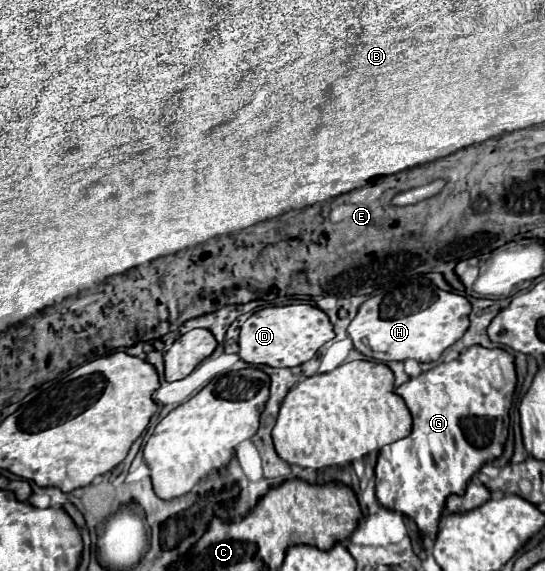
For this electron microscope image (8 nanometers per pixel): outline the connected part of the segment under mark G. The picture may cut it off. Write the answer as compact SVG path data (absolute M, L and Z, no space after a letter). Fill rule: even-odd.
M473 345L459 359L441 363L397 387L397 395L403 397L413 415L413 431L409 437L385 445L379 453L375 467L379 503L405 513L433 539L445 499L453 493L465 493L467 481L483 463L503 455L515 385L513 355Z

